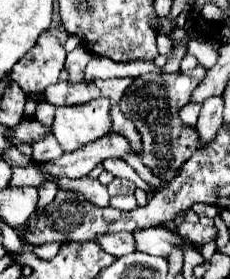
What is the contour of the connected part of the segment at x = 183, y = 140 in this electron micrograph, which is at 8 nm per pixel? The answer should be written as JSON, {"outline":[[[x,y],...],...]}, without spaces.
{"outline":[[[197,66],[187,72],[153,72],[143,74],[131,82],[127,92],[123,94],[119,106],[121,112],[131,118],[135,128],[139,130],[143,138],[143,164],[151,170],[177,170],[181,168],[191,154],[197,150],[197,130],[193,126],[187,126],[179,118],[179,110],[191,102],[191,92],[197,88],[197,84],[205,78],[205,68]]]}

